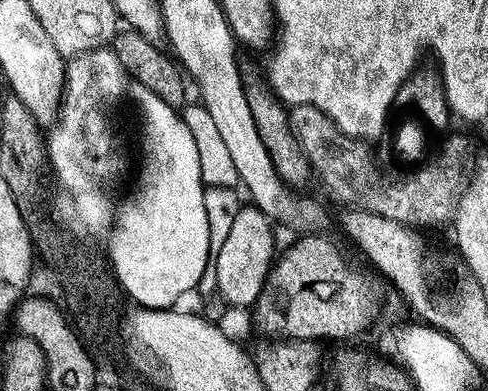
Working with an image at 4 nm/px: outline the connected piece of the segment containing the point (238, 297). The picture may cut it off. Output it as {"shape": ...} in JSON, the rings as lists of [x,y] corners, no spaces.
{"shape":[[[246,204],[232,218],[222,244],[217,245],[212,260],[212,278],[216,280],[215,291],[227,305],[251,307],[258,301],[263,284],[269,274],[269,267],[276,256],[274,250],[273,225],[257,206]]]}

